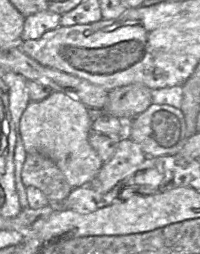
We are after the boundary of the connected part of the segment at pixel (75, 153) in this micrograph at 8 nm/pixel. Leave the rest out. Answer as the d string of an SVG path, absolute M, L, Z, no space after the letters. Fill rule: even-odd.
M53 91L42 101L30 101L20 119L20 134L26 152L50 158L72 188L89 186L103 165L89 142L90 131L90 108L63 92Z

